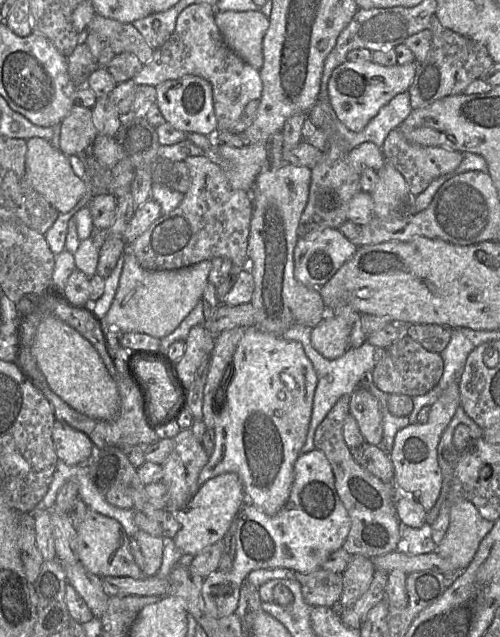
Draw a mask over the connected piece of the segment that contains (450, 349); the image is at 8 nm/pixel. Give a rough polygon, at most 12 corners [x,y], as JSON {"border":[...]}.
{"border":[[459,329],[440,353],[443,374],[429,392],[412,397],[409,423],[459,381],[474,347]]}

